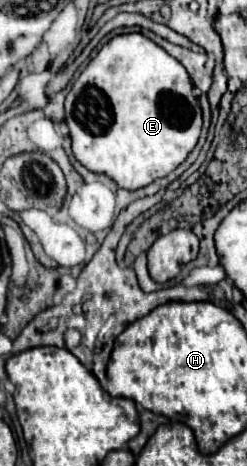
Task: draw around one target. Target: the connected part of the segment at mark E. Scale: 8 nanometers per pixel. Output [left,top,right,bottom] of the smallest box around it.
[65,33,201,191]

